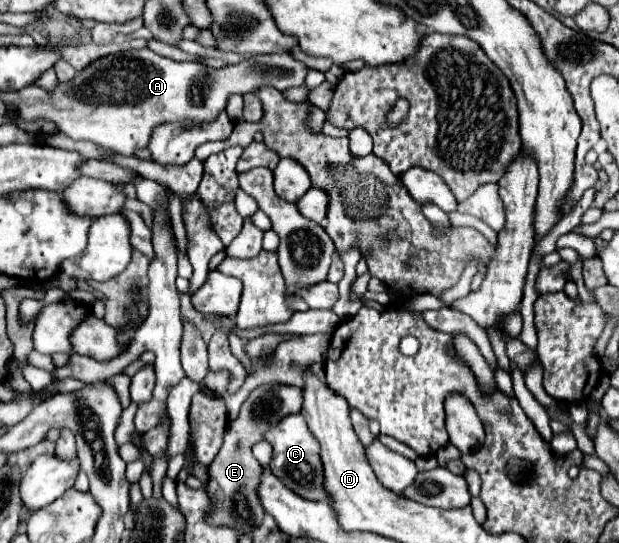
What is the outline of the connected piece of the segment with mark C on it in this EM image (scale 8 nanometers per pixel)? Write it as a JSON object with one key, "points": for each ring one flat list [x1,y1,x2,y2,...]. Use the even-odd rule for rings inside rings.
{"points":[[291,414,283,418,269,434,265,434,267,442,273,446,273,458,271,458,271,472,293,492,307,500,325,500,325,494,321,494,321,460,319,460,319,446,313,434,309,434,307,422,301,414]]}

